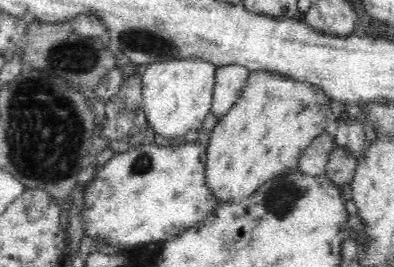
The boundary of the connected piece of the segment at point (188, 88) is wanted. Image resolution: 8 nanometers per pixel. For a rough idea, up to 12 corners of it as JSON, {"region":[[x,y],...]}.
{"region":[[200,57],[147,64],[143,108],[158,140],[199,129],[217,68]]}

